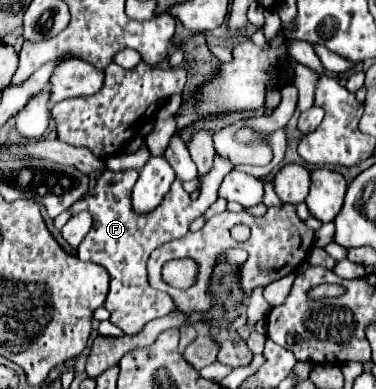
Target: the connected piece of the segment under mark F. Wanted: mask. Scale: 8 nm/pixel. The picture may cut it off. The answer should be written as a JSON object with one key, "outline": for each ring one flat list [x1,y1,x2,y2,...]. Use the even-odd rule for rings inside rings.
{"outline":[[215,157,211,175,207,175,207,185,203,185,203,191,197,201,189,201,189,193,185,193,185,189,181,187,181,181,177,179,171,185,171,191,161,201,161,205,157,205,149,213,135,213,131,205,131,189,133,189,133,183,137,181,137,171,135,169,127,169,119,173,107,171,107,173,101,173,101,177,95,183,95,189,91,189,91,193,87,193,87,197,83,197,79,205,71,207,73,213,79,213,81,209,85,209,95,219,95,227,77,247,77,257,81,261,97,263,109,271,111,289,109,289,105,307,111,313,109,321,117,325,125,335,139,333,143,325,147,325,151,319,179,311,167,293,153,289,149,285,147,259,151,251,157,249,159,245,171,239,183,237,189,231,189,223,195,217,203,215,217,201,219,197,217,189,229,171,231,171,231,165,227,165,227,161,223,161,221,157]]}

